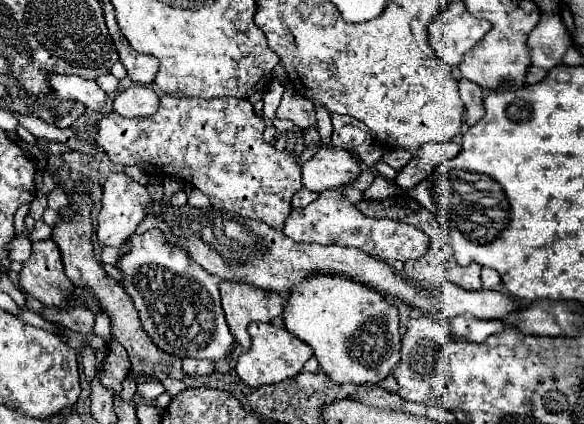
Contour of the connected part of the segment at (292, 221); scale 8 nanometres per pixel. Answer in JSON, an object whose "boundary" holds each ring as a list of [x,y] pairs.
{"boundary":[[[363,171],[355,181],[351,181],[351,185],[321,191],[313,203],[303,209],[291,211],[285,221],[283,233],[297,243],[335,243],[343,247],[357,247],[383,261],[409,261],[423,257],[429,249],[429,239],[421,229],[391,219],[369,219],[355,207],[355,203],[363,199],[363,191],[373,183],[373,179],[373,171]]]}

